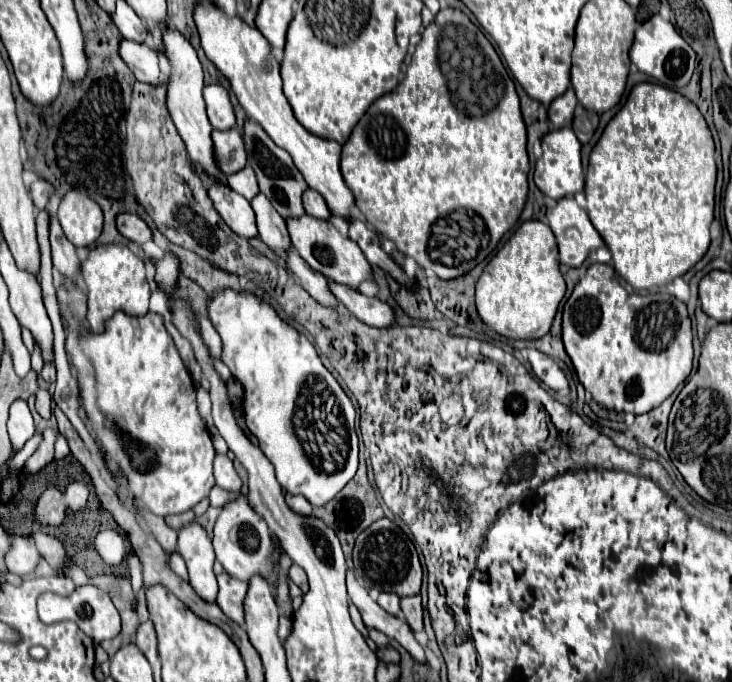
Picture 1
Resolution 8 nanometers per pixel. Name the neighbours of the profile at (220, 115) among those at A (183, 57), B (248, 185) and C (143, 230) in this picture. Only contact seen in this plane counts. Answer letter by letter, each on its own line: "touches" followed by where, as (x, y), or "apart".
A: touches (205, 109)
B: apart
C: apart

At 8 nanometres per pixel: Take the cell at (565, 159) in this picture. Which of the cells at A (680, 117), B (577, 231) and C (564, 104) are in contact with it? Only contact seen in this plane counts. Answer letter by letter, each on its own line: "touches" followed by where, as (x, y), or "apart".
A: touches (584, 181)
B: touches (561, 197)
C: touches (562, 127)

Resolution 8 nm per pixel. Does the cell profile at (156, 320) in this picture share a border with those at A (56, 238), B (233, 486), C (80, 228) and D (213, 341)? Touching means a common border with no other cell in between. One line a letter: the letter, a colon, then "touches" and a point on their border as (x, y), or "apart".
A: touches (69, 278)
B: touches (212, 469)
C: apart
D: apart

